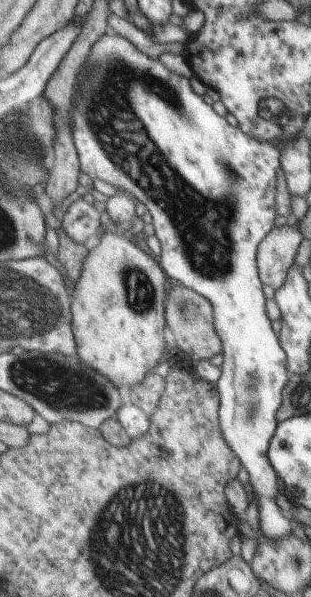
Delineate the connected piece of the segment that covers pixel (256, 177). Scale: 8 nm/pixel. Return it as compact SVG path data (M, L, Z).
M115 32L115 35L103 34L101 39L93 45L93 53L87 59L87 73L85 77L77 83L77 93L75 93L75 101L73 101L73 121L75 121L74 140L80 155L80 169L92 179L100 179L115 188L120 188L128 192L135 200L145 205L149 215L151 215L152 225L154 227L154 235L159 241L160 267L164 269L165 275L169 276L172 283L177 283L183 287L197 292L201 297L208 299L212 307L213 325L219 339L221 339L222 363L219 367L220 376L217 382L217 391L220 391L220 427L225 443L235 453L236 458L240 459L241 467L247 473L249 485L251 485L252 495L257 504L257 532L266 540L278 542L279 540L289 536L291 533L291 525L289 518L285 517L277 503L275 497L277 495L277 479L273 473L271 461L268 459L268 446L271 444L271 435L274 435L275 429L275 413L279 409L282 400L282 391L288 380L287 356L284 354L284 348L281 343L277 343L277 335L271 331L269 319L265 313L265 297L261 293L261 283L257 277L255 269L255 249L259 249L261 241L267 237L273 221L275 221L275 179L277 179L277 169L279 169L281 152L280 147L272 142L261 142L240 130L238 126L229 127L227 121L223 117L219 117L201 97L197 97L189 85L189 78L178 76L176 73L169 71L160 61L159 58L148 57L137 50L128 40Z

